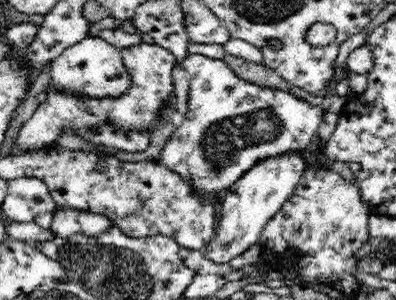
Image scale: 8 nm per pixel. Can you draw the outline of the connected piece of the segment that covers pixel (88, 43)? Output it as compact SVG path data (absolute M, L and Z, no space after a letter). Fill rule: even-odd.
M99 36L85 37L67 46L50 64L49 75L49 90L61 96L81 100L120 100L132 92L132 77L125 67L122 48L108 44Z

